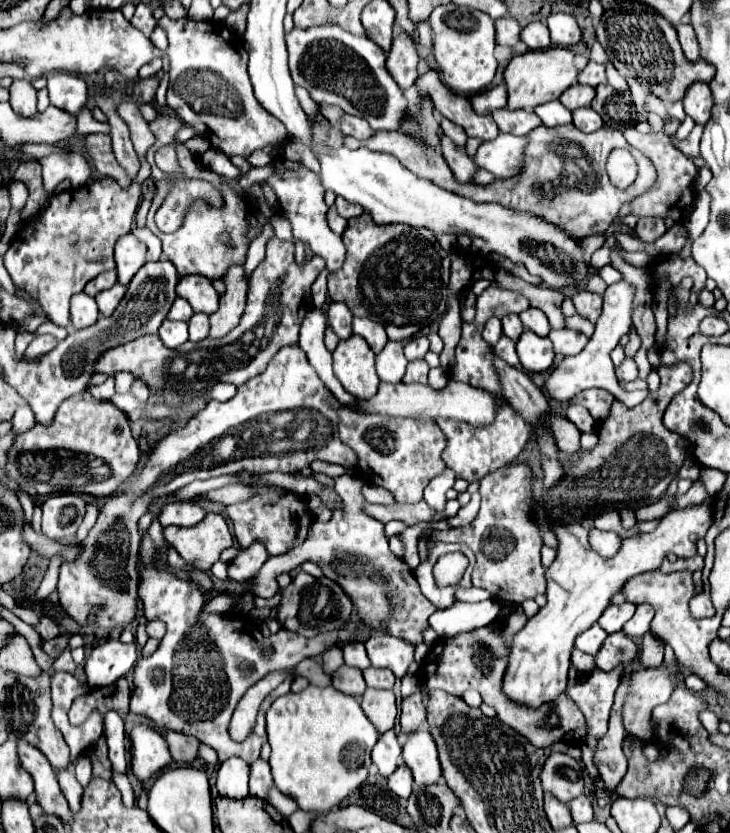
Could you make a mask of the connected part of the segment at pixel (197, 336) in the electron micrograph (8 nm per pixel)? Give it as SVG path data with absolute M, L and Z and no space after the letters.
M195 313L189 319L189 341L201 341L209 333L209 317L205 313Z

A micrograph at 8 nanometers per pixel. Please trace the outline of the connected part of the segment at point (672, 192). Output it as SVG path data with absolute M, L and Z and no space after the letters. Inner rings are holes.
M628 127L623 135L632 147L637 148L640 152L648 155L655 169L657 169L657 181L653 186L641 196L631 201L631 213L645 217L645 215L659 215L659 217L673 217L675 221L683 221L693 205L695 193L689 189L689 185L697 177L697 167L693 165L691 159L687 159L673 143L669 143L669 135L665 133L642 134L634 127ZM687 167L687 169L685 169Z

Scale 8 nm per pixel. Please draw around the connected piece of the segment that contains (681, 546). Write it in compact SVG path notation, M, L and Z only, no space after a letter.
M711 501L677 511L673 509L661 519L653 533L623 539L619 553L611 559L603 559L591 549L583 525L553 525L553 533L559 541L559 555L545 573L547 603L511 641L509 663L501 687L505 697L517 701L517 705L539 709L541 705L553 703L561 693L565 693L571 651L577 635L581 635L601 617L609 605L609 599L621 591L627 579L659 569L661 559L667 553L675 553L677 557L697 555L697 541L705 537L713 519L711 511Z

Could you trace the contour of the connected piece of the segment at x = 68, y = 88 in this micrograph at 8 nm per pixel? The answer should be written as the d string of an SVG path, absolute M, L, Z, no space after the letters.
M61 71L51 73L47 89L51 105L69 111L69 115L77 117L87 103L87 83L73 73L61 73Z

